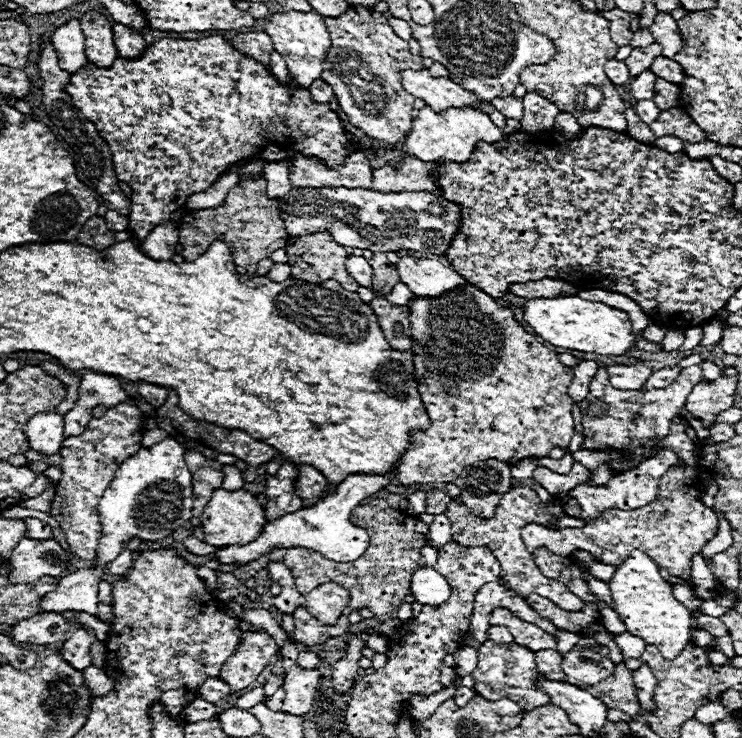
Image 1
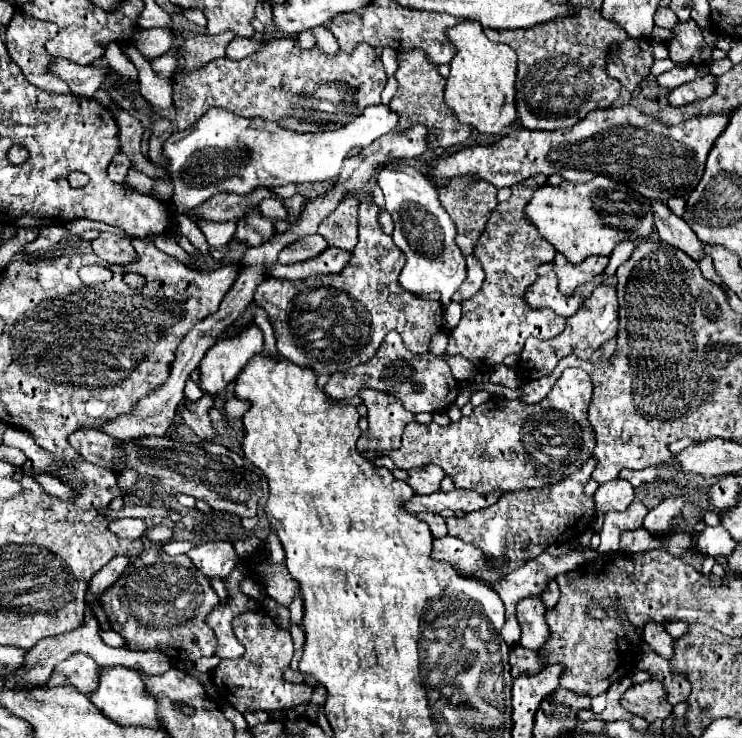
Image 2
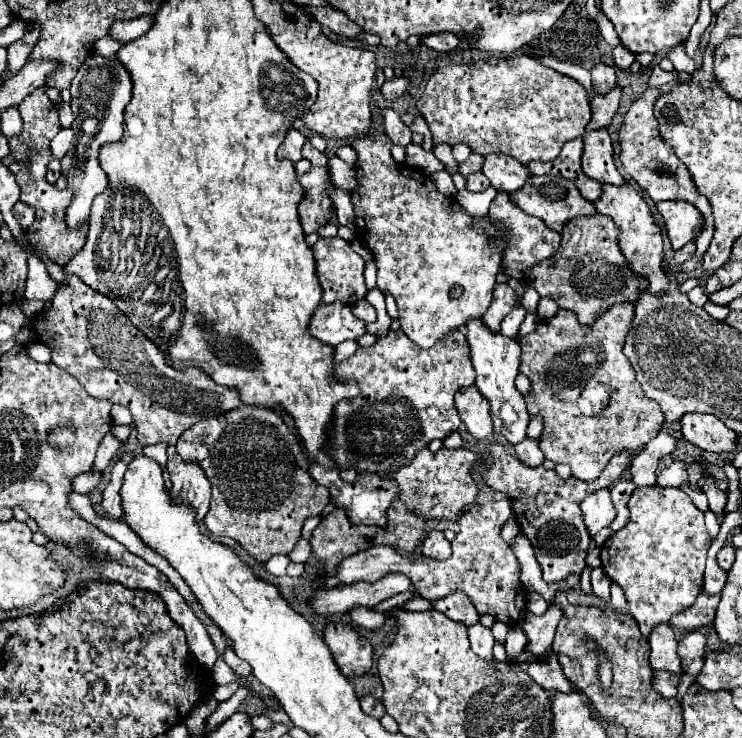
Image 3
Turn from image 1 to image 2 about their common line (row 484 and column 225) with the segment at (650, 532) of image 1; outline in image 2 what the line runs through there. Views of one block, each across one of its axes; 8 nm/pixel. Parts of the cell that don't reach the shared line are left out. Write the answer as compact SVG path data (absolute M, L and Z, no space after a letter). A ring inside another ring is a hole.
M246 612L234 620L234 634L244 646L244 654L236 660L220 660L216 670L212 672L212 682L218 688L220 696L230 702L238 712L248 710L288 710L312 698L312 688L306 684L288 684L282 676L284 668L292 660L294 644L292 636L276 626L268 612Z

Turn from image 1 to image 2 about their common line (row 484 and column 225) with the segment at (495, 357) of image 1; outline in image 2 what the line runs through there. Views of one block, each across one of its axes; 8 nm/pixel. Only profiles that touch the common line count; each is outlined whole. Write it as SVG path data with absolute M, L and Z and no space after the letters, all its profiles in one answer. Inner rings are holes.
M228 398L224 404L224 412L230 420L238 420L246 414L246 410L250 408L248 400L238 400L238 398Z

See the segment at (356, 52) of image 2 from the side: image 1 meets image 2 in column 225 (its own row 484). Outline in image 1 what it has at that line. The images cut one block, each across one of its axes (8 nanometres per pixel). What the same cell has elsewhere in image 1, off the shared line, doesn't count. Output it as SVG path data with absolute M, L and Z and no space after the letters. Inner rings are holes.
M120 402L118 406L110 408L102 418L92 418L86 430L80 436L70 436L64 440L60 454L66 464L60 464L62 478L56 486L56 496L50 508L50 514L56 518L60 528L64 530L72 554L82 560L94 560L98 540L102 536L102 524L98 514L98 500L102 498L104 490L114 478L114 472L120 464L134 456L142 444L142 410L132 402Z

